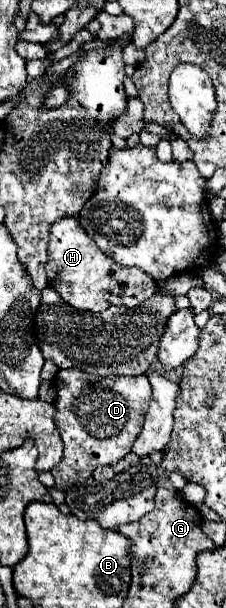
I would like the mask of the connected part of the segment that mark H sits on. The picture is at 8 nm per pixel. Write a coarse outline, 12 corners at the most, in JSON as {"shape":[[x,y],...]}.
{"shape":[[77,218],[50,228],[49,286],[77,310],[135,308],[157,294],[117,266]]}

